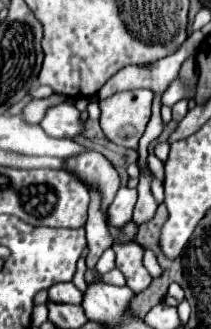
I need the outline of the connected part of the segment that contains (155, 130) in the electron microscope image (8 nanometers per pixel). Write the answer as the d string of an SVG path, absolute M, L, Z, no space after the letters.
M154 95L154 101L152 101L152 117L150 117L150 121L148 121L146 133L142 135L142 139L140 139L140 147L138 147L140 153L142 153L142 151L146 153L150 141L154 141L154 139L162 133L162 129L164 129L164 125L162 125L162 117L160 117L160 105L162 105L160 99L162 99L162 95Z

